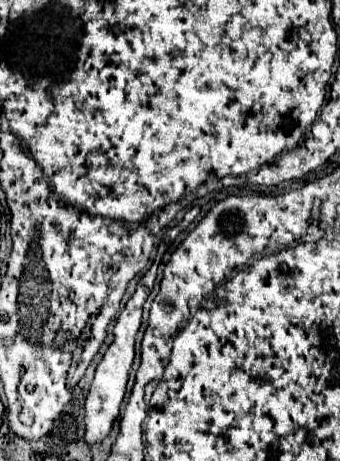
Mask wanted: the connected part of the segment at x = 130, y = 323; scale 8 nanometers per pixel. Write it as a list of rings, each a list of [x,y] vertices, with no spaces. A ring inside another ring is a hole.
[[[153,263],[148,270],[148,273],[138,281],[138,287],[136,287],[136,293],[132,295],[132,299],[126,303],[126,307],[122,309],[116,325],[114,325],[114,341],[110,343],[110,347],[106,349],[102,361],[98,363],[96,367],[96,375],[94,375],[94,381],[90,385],[90,393],[86,397],[86,443],[94,445],[94,443],[100,443],[112,429],[112,423],[114,419],[118,417],[120,413],[120,403],[124,399],[124,393],[126,393],[126,383],[128,383],[129,371],[132,367],[132,361],[134,361],[134,345],[136,345],[136,333],[142,325],[142,309],[144,309],[144,301],[148,299],[150,291],[152,291],[157,276],[157,263]]]

